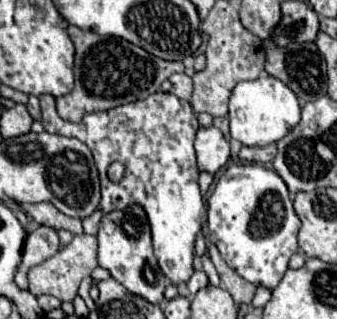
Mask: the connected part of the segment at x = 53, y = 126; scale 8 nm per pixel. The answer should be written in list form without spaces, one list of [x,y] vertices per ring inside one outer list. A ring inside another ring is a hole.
[[[153,93],[147,99],[129,105],[87,113],[79,123],[71,123],[59,117],[53,95],[41,95],[39,101],[43,113],[41,123],[47,133],[75,137],[91,149],[101,179],[99,211],[109,213],[139,203],[149,217],[155,257],[163,275],[171,285],[187,283],[193,275],[193,245],[205,213],[197,185],[199,169],[193,149],[199,123],[191,105],[177,99],[173,93]],[[113,161],[125,165],[125,177],[119,183],[107,179],[107,167]]]

